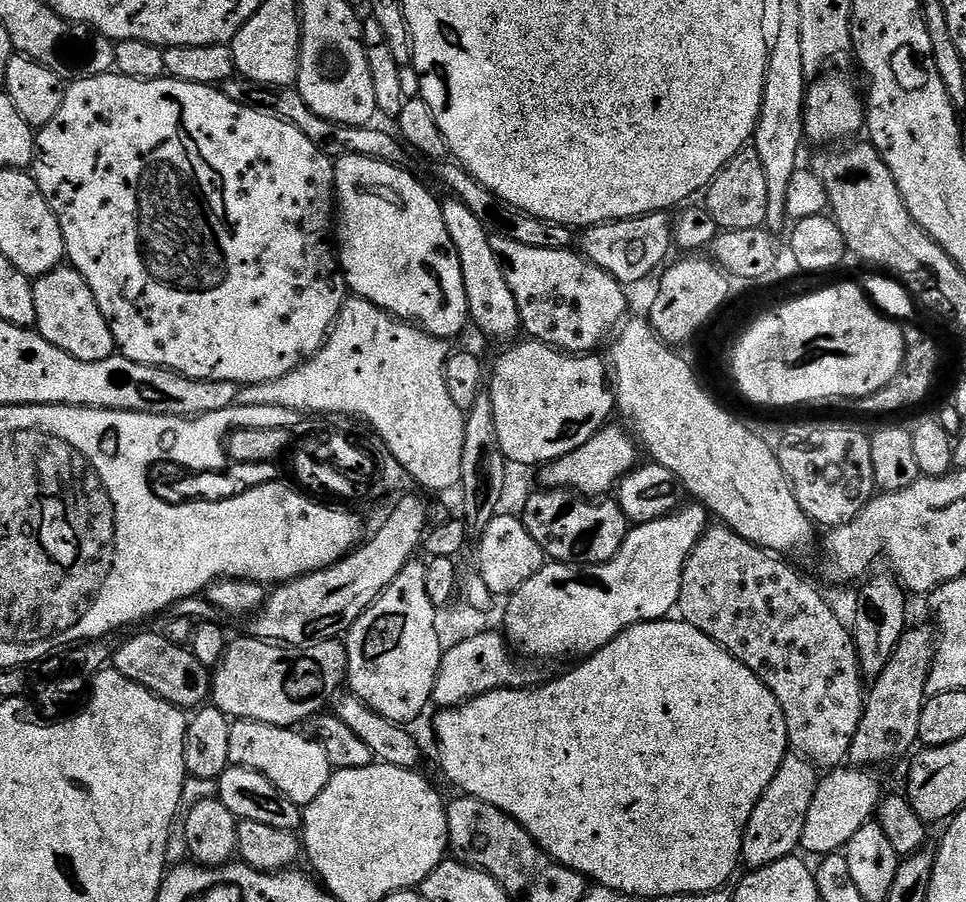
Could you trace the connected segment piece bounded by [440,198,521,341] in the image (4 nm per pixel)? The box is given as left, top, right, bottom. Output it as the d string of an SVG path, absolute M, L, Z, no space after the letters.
M445 199L440 209L446 230L450 230L450 242L454 242L454 250L462 266L462 282L466 282L466 302L471 323L477 324L486 335L496 340L511 341L511 336L521 331L518 302L514 302L514 294L510 294L510 286L506 286L502 266L494 254L492 236L484 223L474 218L472 211L460 199Z

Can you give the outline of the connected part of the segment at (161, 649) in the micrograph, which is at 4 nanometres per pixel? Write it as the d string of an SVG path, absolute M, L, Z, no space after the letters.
M159 631L140 632L137 636L130 637L121 648L117 647L113 651L110 664L123 676L146 686L146 690L170 702L175 708L199 709L209 699L212 691L209 669L204 668L187 647L166 642Z

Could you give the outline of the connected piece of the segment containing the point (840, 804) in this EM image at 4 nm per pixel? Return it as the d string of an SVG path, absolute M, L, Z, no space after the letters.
M841 766L831 769L817 781L800 839L803 853L833 855L847 847L861 826L871 821L884 797L880 780L872 772L875 771L860 766Z

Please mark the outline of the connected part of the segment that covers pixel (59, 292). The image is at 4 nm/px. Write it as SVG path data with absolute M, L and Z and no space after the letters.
M61 266L44 276L35 277L32 293L34 294L34 310L36 311L35 331L40 333L46 342L58 346L58 350L66 350L70 358L78 358L78 362L102 362L106 358L117 355L114 334L110 334L110 326L106 326L106 318L102 318L102 310L98 310L98 302L82 274L77 268Z

